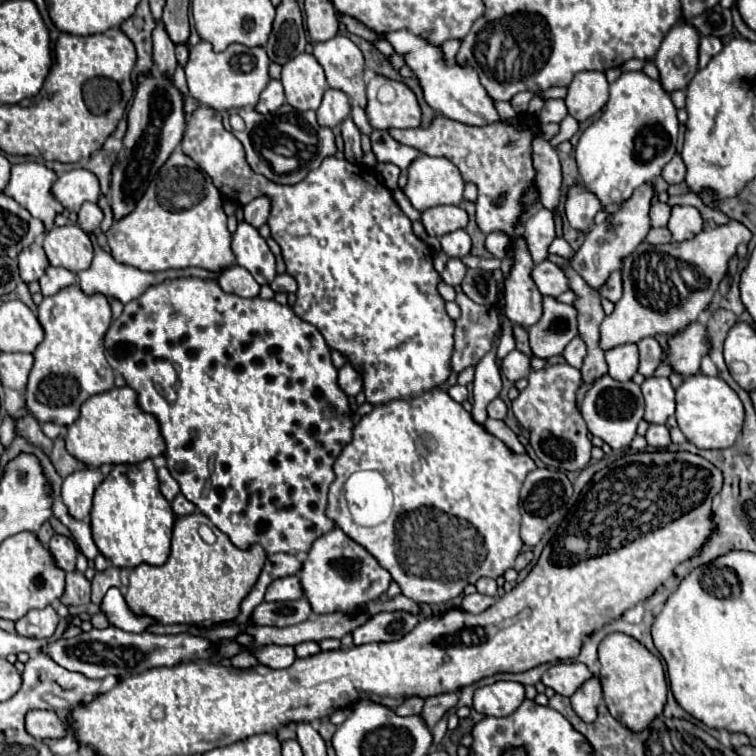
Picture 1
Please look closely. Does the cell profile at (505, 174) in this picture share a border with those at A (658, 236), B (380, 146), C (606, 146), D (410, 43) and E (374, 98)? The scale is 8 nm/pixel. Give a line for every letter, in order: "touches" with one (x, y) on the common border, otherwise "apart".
A: apart
B: touches (402, 143)
C: apart
D: touches (469, 125)
E: touches (404, 127)

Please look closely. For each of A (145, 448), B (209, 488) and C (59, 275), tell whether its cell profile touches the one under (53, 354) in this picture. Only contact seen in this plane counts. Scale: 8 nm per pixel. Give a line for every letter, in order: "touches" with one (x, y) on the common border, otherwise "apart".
A: touches (84, 401)
B: touches (104, 349)
C: touches (60, 289)

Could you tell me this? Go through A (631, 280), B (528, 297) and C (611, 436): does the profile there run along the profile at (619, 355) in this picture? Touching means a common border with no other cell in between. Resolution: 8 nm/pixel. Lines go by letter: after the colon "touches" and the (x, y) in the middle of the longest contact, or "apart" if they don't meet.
A: touches (620, 344)
B: apart
C: touches (618, 379)

